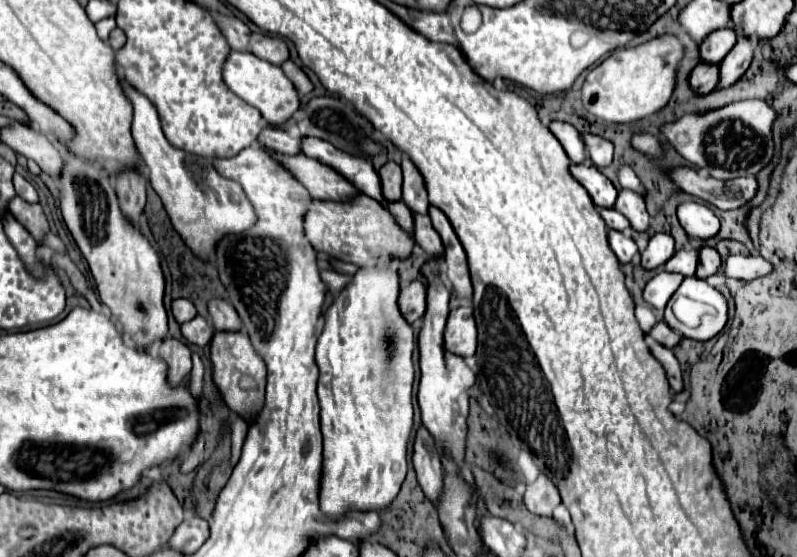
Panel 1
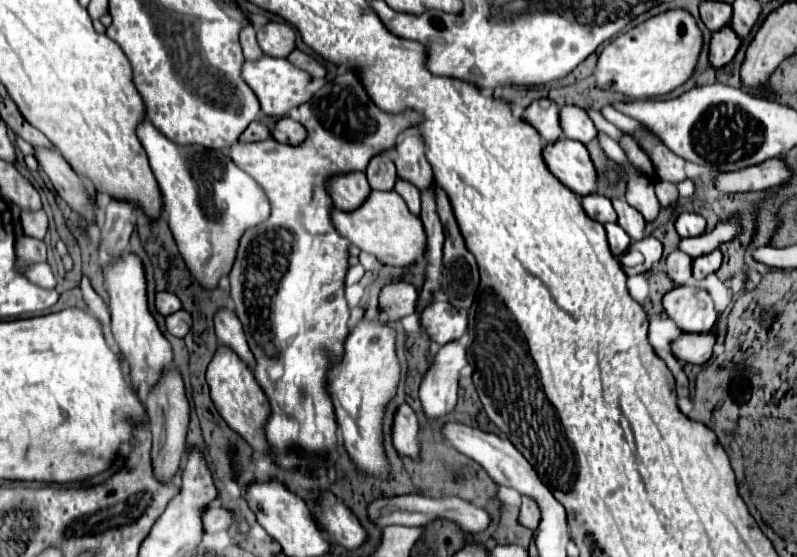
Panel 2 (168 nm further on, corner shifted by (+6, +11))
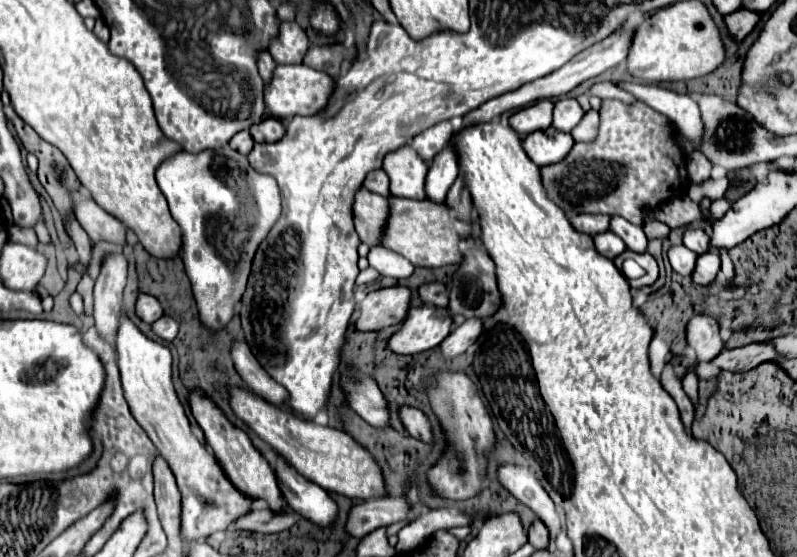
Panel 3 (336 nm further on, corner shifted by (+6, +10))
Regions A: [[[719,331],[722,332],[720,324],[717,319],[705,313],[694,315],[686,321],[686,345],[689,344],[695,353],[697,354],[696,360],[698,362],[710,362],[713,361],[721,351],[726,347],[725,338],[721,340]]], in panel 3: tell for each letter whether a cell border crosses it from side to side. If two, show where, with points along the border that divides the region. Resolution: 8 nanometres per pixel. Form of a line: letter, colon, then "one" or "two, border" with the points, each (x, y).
A: one

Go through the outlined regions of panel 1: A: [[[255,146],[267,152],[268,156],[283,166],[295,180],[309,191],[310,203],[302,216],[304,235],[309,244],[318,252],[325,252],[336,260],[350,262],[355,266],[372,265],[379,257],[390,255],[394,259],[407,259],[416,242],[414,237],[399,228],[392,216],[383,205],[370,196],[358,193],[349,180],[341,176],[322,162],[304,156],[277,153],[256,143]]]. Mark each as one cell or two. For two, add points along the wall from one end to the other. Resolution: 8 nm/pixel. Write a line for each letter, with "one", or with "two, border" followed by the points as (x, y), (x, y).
A: two, border (357, 192), (355, 195), (343, 200), (312, 199)

